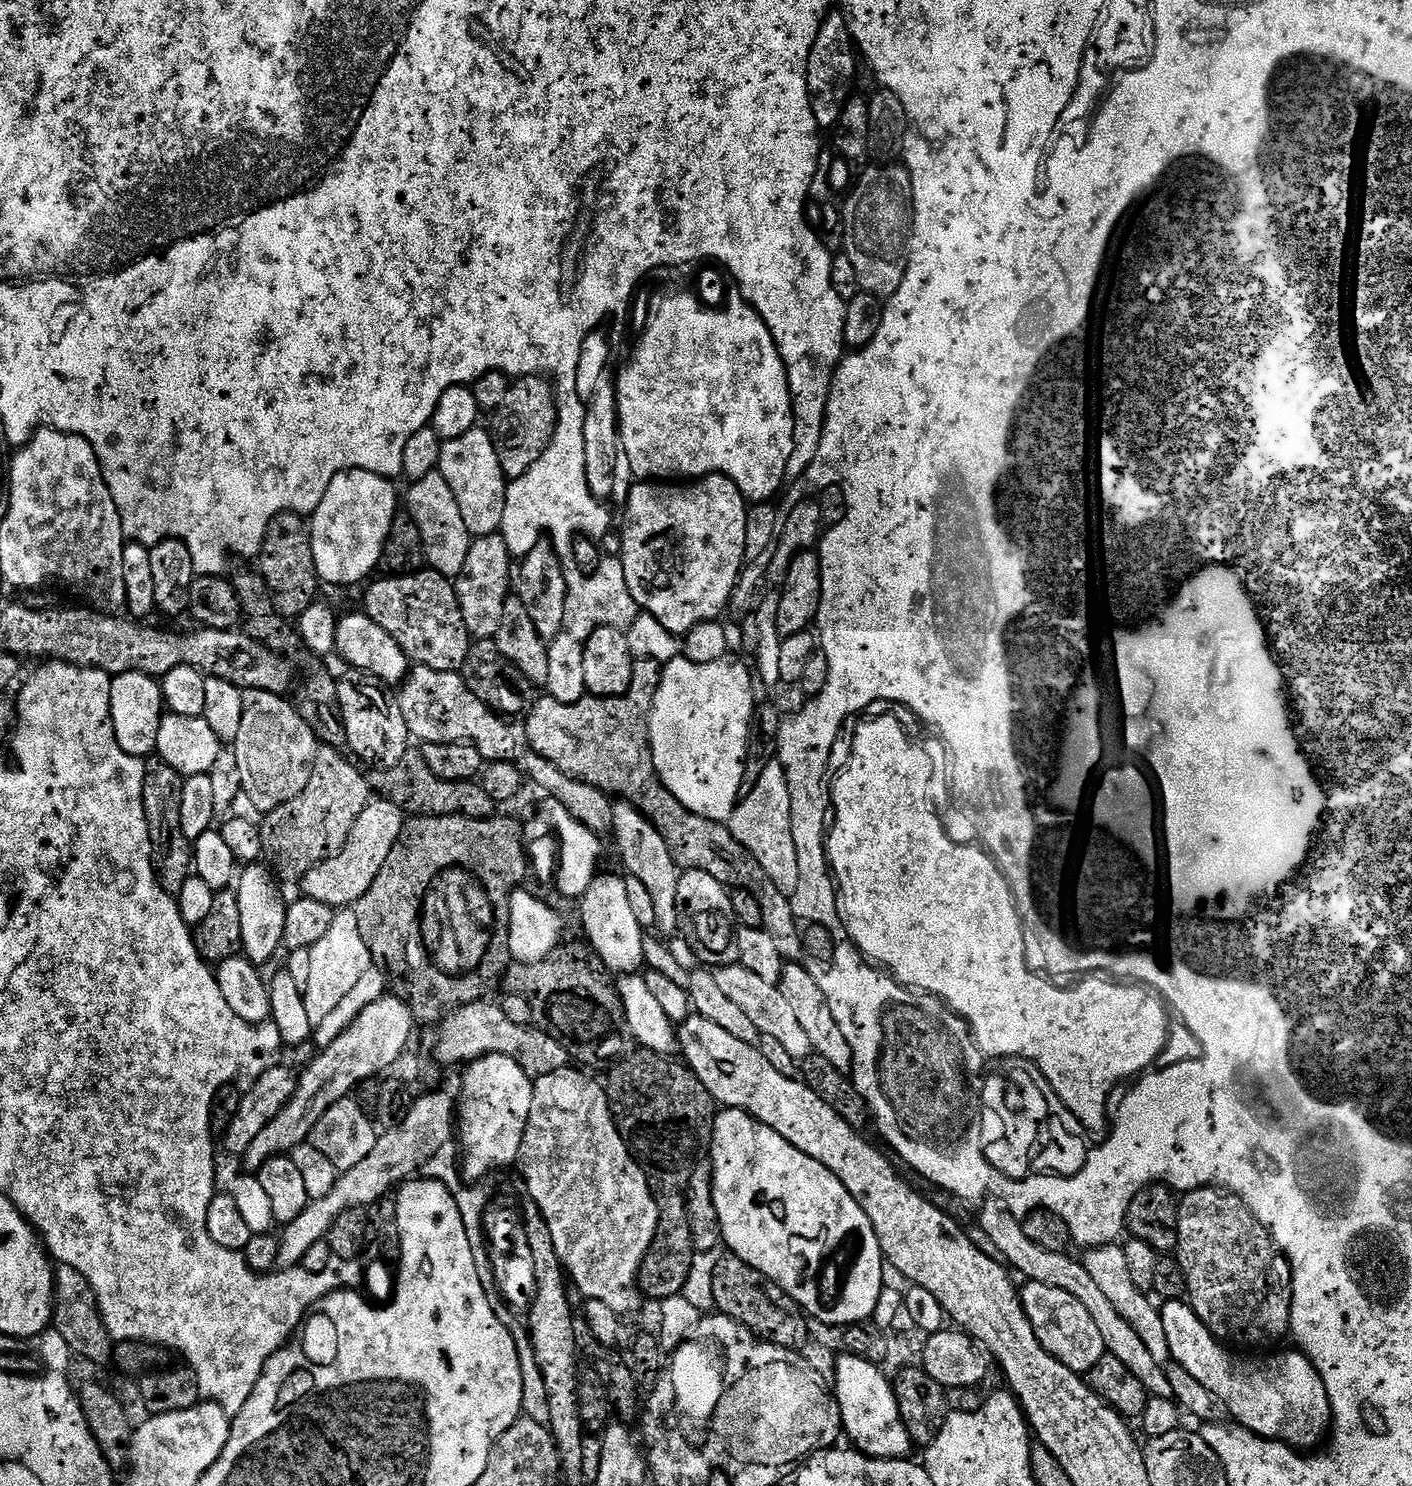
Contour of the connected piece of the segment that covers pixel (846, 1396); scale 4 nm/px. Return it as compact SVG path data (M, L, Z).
M841 1355L836 1364L834 1395L840 1404L840 1420L845 1437L852 1439L851 1447L875 1460L903 1460L914 1448L912 1436L898 1410L896 1390L891 1379L880 1373L877 1365L857 1356Z

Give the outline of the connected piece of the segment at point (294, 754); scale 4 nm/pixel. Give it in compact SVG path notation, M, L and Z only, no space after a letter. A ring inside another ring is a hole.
M253 688L244 692L242 727L234 745L236 772L240 775L242 792L261 814L275 813L306 790L317 747L315 730L301 718L299 707L291 699Z

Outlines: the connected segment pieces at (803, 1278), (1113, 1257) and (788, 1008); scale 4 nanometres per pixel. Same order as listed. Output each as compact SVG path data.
M724 1108L717 1111L710 1145L711 1156L710 1171L712 1174L714 1206L718 1206L720 1229L724 1235L723 1243L726 1248L728 1244L727 1251L731 1255L742 1258L742 1262L754 1266L754 1270L758 1270L763 1276L773 1280L795 1304L799 1304L804 1309L811 1319L841 1326L845 1324L863 1324L871 1321L875 1317L880 1295L884 1293L886 1287L886 1281L884 1281L884 1268L886 1269L884 1251L880 1249L878 1234L874 1230L870 1218L862 1210L862 1206L858 1206L858 1202L846 1190L846 1186L842 1186L839 1178L826 1166L822 1166L822 1162L818 1162L814 1158L802 1154L802 1150L790 1146L790 1142L786 1142L786 1138L782 1138L782 1134L770 1130L770 1126L758 1122L748 1113L737 1108Z
M1115 1242L1098 1248L1089 1248L1083 1254L1085 1256L1082 1256L1082 1263L1086 1274L1090 1274L1090 1278L1094 1278L1102 1294L1106 1294L1110 1306L1114 1306L1114 1310L1118 1310L1118 1314L1122 1314L1122 1318L1126 1318L1126 1322L1134 1326L1134 1334L1142 1338L1142 1343L1145 1344L1146 1350L1150 1350L1154 1362L1167 1365L1172 1360L1172 1355L1170 1342L1166 1342L1166 1326L1162 1326L1160 1308L1148 1301L1149 1293L1138 1290L1138 1286L1134 1286L1134 1277L1130 1275L1130 1265L1126 1262L1123 1247Z
M743 963L730 964L721 967L716 972L716 981L722 986L722 990L729 994L746 1014L750 1014L750 1020L762 1029L763 1035L768 1036L776 1044L781 1044L794 1059L804 1062L813 1055L812 1040L804 1029L805 1021L795 1012L794 1006L784 996L783 991L775 983L766 978L758 978L754 970L745 968Z

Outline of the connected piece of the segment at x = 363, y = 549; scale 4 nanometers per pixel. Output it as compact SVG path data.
M350 468L346 472L340 472L330 482L322 502L310 516L316 572L325 585L356 584L364 579L367 581L373 575L371 572L375 570L376 564L378 568L384 554L384 543L398 511L396 488L392 484L395 483L389 477L380 476L377 472L367 472L361 468Z

